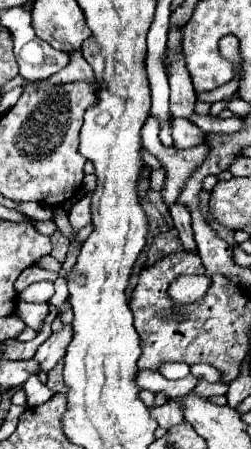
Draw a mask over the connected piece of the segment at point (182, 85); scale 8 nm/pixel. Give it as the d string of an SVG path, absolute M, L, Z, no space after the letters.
M172 30L168 34L168 50L170 50L170 112L174 118L190 118L196 106L196 92L190 82L190 74L184 66L182 46L180 46L180 30Z

